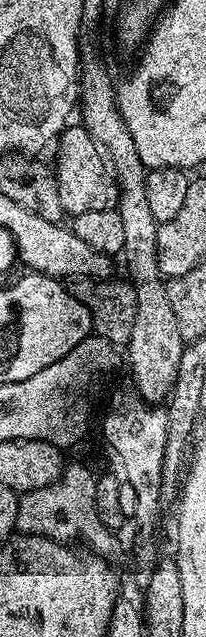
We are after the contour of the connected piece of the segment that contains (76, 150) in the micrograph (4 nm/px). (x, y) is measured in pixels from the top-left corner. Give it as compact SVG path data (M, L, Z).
M81 126L63 128L56 147L58 147L56 175L63 213L76 217L88 214L88 210L117 208L118 178L102 149L98 147L98 143L88 134L88 130Z

